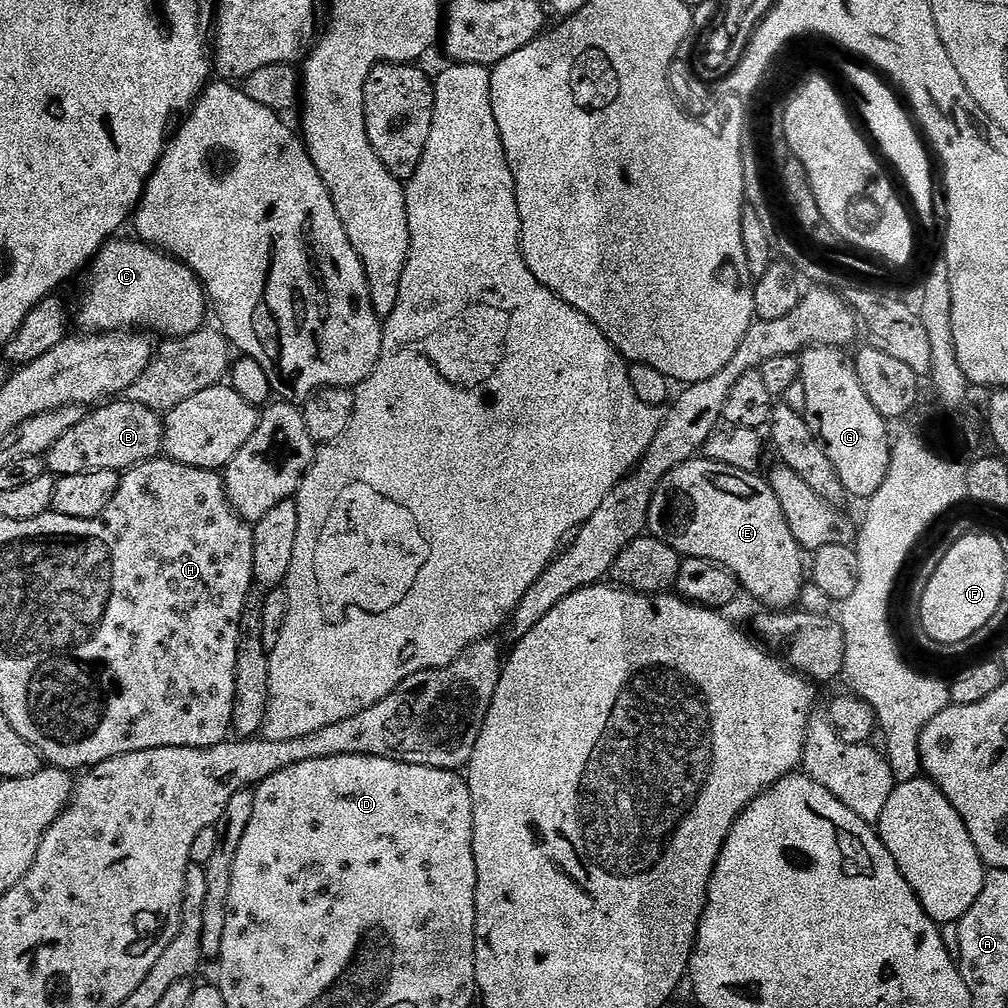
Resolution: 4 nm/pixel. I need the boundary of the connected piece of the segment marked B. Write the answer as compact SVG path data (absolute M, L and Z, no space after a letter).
M116 398L111 402L101 403L95 407L74 430L66 430L54 446L46 453L46 468L51 475L59 478L70 474L90 474L98 470L110 470L121 474L130 468L137 468L139 464L144 464L148 460L155 460L164 452L164 421L161 413L146 406L139 405L138 402L130 401L127 398Z

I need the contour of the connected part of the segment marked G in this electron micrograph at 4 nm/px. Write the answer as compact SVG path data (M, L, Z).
M808 348L800 353L800 384L806 386L806 410L803 412L810 430L820 439L826 450L826 458L834 462L834 470L838 470L838 478L842 478L842 486L849 497L867 498L875 494L878 486L882 486L882 478L886 478L886 470L890 470L893 441L888 440L889 421L874 410L870 398L862 390L862 382L858 382L856 361L842 348Z

